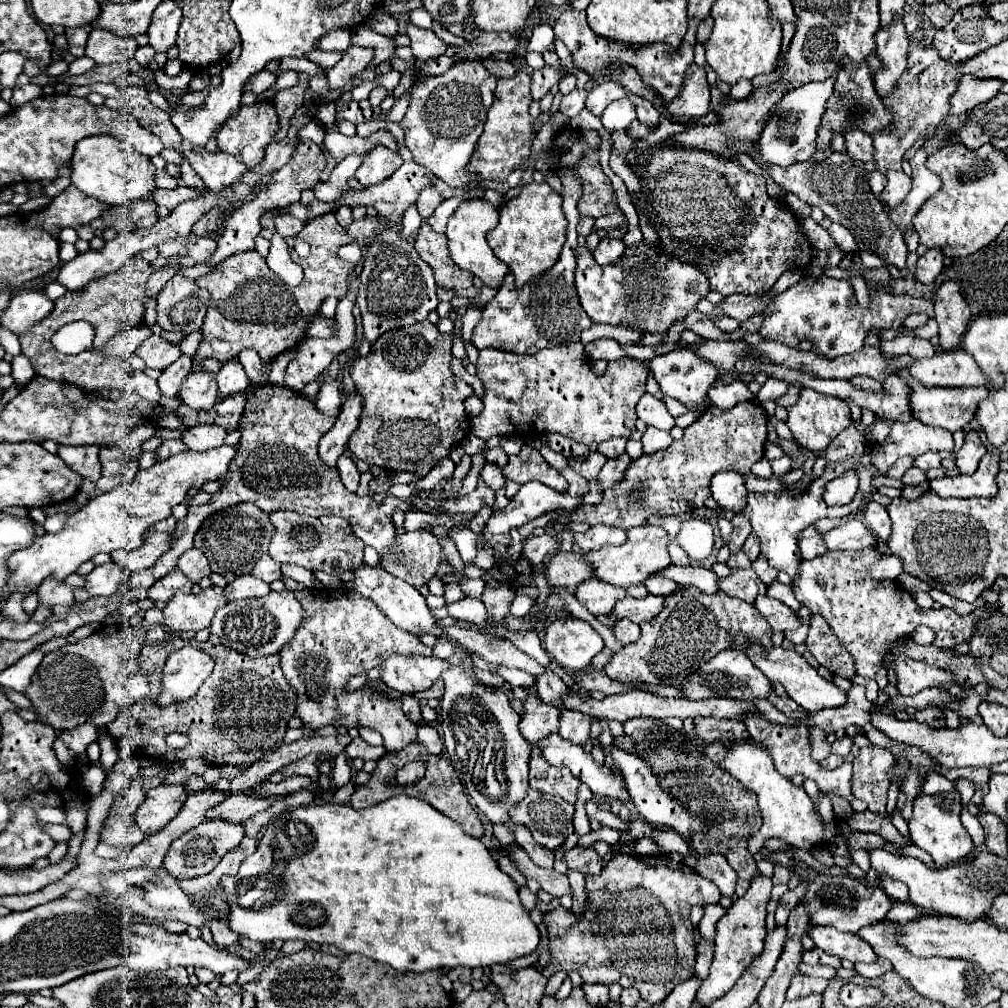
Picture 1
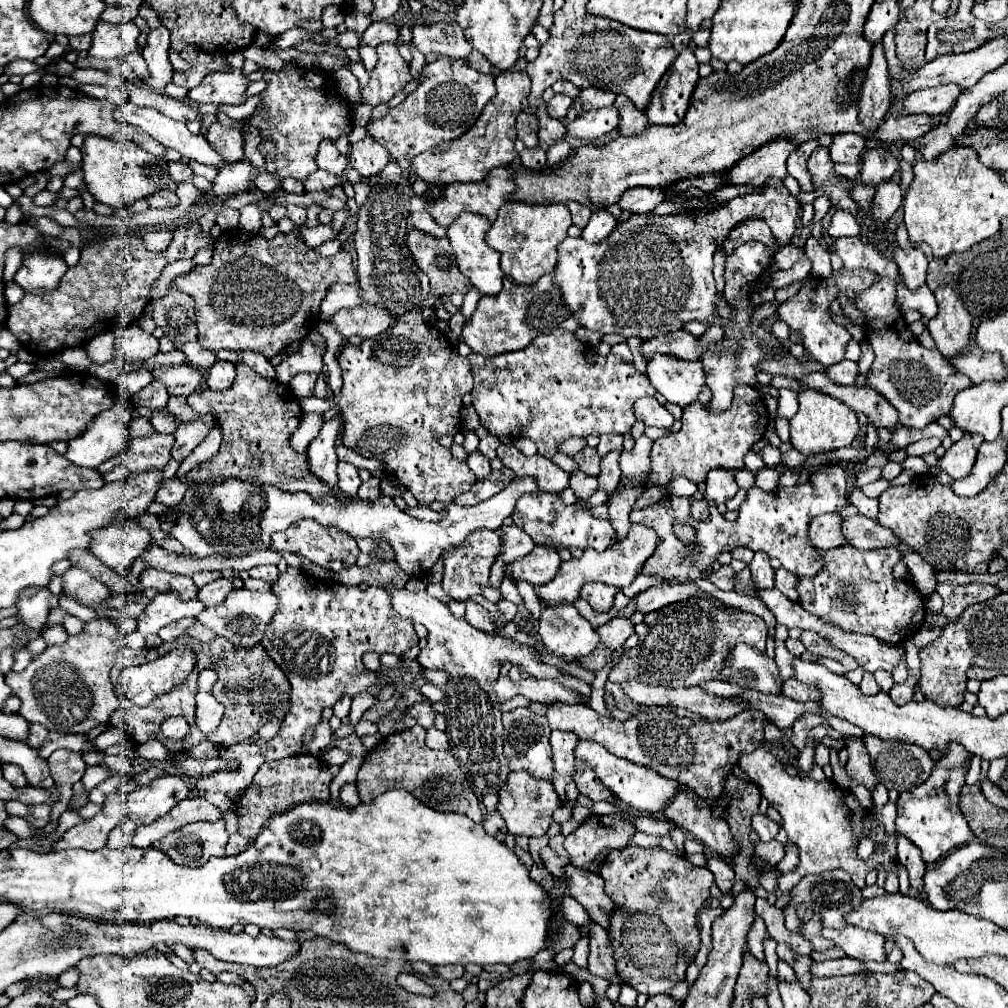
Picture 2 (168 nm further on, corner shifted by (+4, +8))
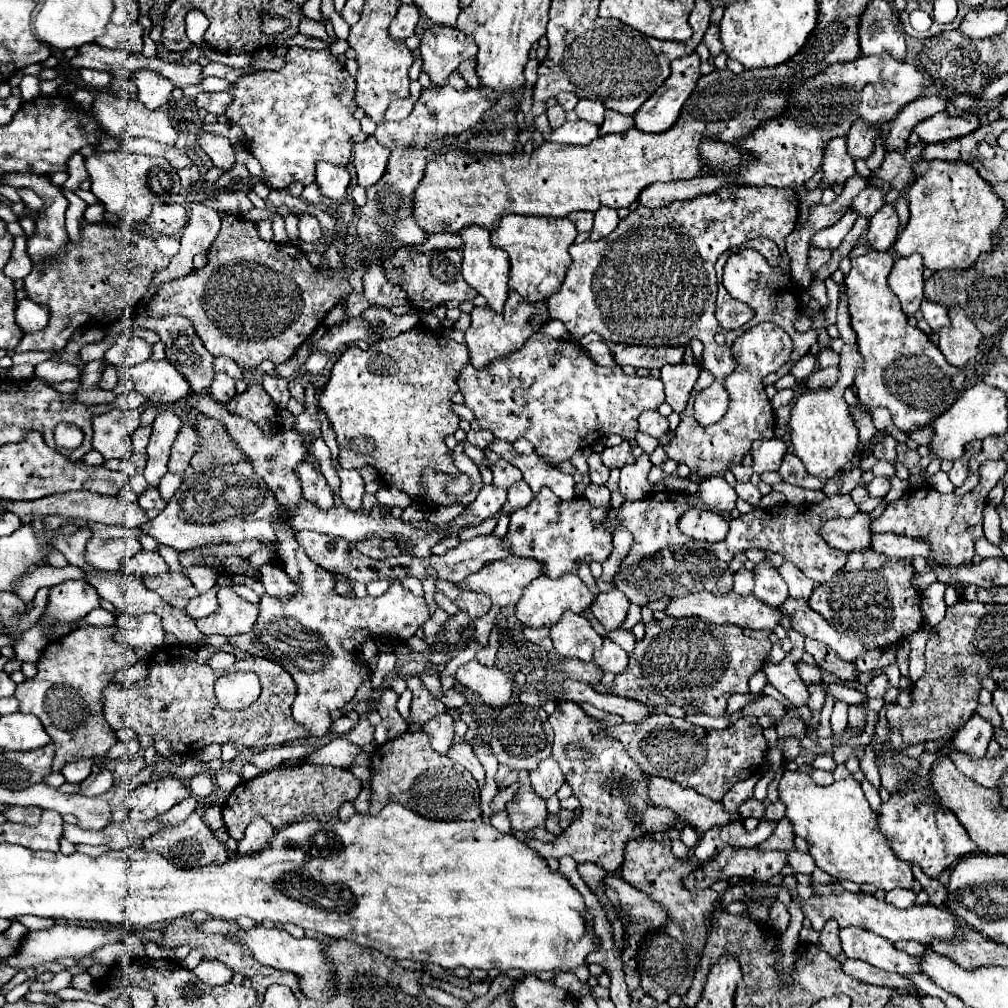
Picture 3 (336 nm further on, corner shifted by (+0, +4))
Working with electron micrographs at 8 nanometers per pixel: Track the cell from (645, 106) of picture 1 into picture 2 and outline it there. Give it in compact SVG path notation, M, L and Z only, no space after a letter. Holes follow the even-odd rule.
M622 95L616 97L614 107L618 109L620 121L618 121L618 133L628 137L628 135L638 135L640 131L644 131L644 127L648 127L648 119L646 115L636 109L630 101L624 101Z

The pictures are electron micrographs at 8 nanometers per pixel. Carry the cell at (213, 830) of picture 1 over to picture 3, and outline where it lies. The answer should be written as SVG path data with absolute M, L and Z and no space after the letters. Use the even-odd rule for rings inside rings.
M192 813L186 821L182 821L176 827L168 827L168 829L160 831L158 835L148 837L144 841L144 849L158 851L168 861L172 861L180 867L200 867L200 865L208 865L208 863L224 863L230 859L226 845L214 837L214 833L208 829L208 825L202 821L202 817L198 813Z

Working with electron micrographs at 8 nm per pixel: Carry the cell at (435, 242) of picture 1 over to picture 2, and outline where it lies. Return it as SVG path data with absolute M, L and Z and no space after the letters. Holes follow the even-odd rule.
M412 229L406 239L406 245L420 271L428 275L432 297L462 291L468 285L468 279L456 267L454 253L446 237L436 239L418 229Z

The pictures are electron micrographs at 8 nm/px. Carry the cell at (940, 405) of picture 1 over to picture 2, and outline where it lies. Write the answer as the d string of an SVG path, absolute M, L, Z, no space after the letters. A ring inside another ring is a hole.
M840 237L834 241L836 255L842 259L844 269L866 269L878 275L878 281L866 291L856 295L856 309L866 315L864 333L866 341L874 349L874 363L866 379L866 387L878 391L898 411L898 425L910 429L924 429L928 423L950 413L952 401L958 391L972 385L972 381L956 371L938 349L924 349L910 333L902 311L896 307L896 283L898 267L892 259L886 259L876 247L862 245L860 237Z

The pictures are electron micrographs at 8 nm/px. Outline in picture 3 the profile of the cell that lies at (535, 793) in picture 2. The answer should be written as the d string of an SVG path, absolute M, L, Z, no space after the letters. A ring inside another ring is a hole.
M521 770L518 775L518 783L520 789L516 791L514 799L510 803L506 803L506 813L510 819L510 825L514 831L532 831L534 827L544 827L546 817L548 817L548 809L546 809L546 799L540 799L540 795L536 795L532 791L529 772Z

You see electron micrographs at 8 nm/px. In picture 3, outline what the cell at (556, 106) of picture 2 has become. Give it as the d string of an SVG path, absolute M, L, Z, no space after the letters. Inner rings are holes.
M556 103L554 107L550 107L550 109L546 111L546 115L548 115L548 121L550 121L552 129L560 127L560 125L566 121L566 111L564 111L564 109L560 109L560 105L558 105L558 103Z

